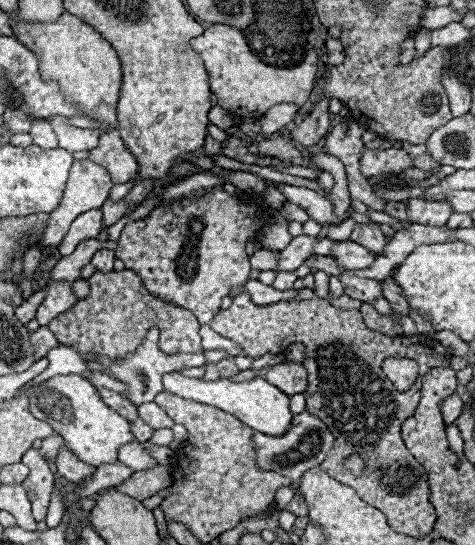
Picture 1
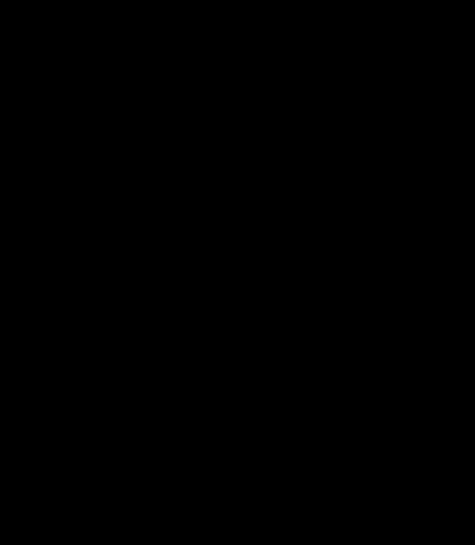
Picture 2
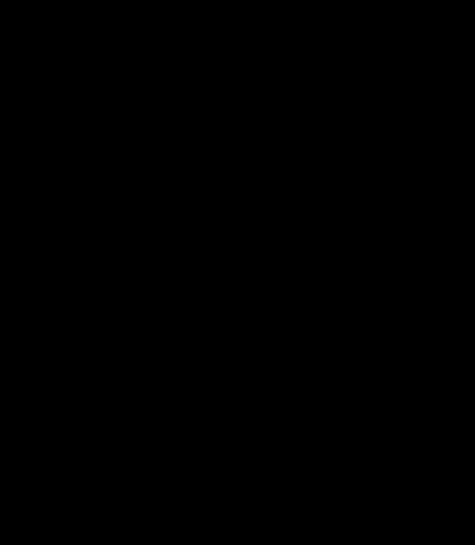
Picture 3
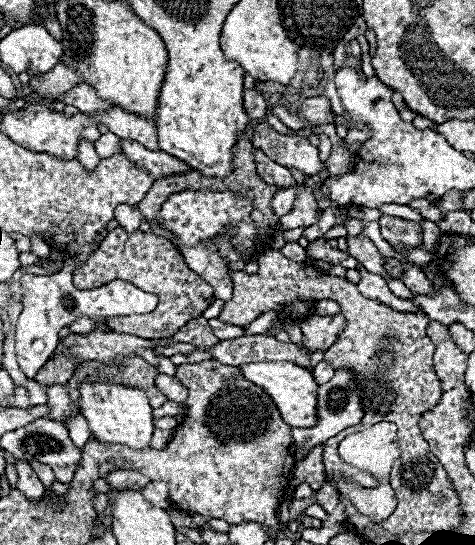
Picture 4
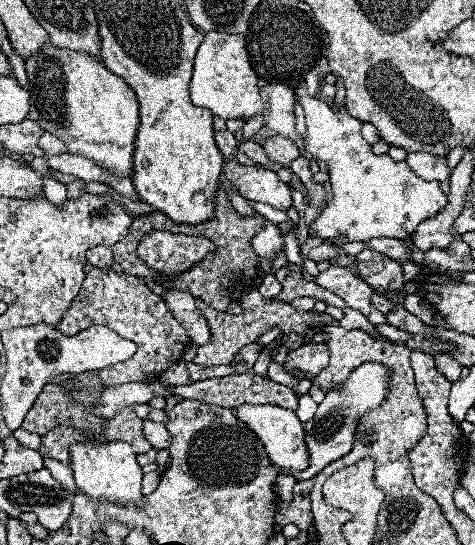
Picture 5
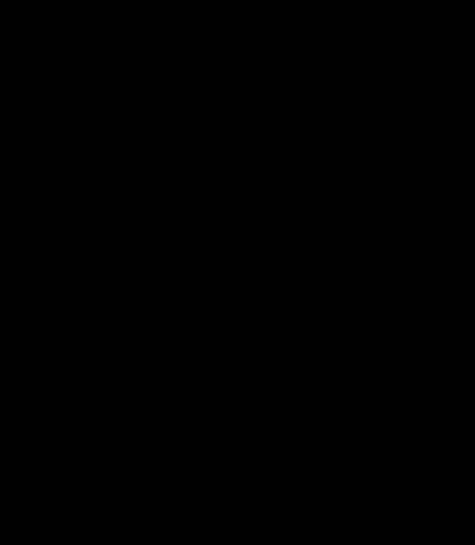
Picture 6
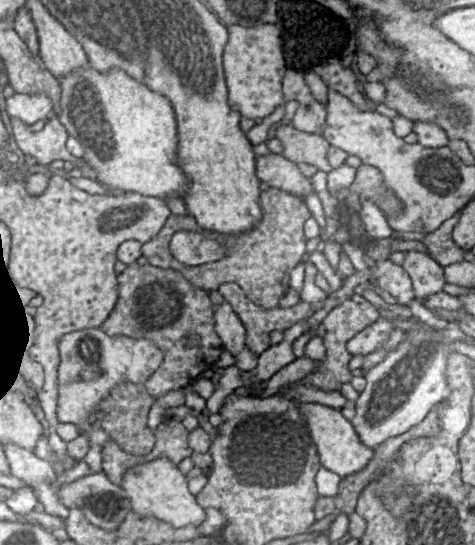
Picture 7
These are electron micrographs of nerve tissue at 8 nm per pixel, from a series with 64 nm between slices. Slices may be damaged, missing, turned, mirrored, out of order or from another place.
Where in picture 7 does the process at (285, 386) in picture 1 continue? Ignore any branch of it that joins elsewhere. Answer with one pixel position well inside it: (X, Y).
(368, 341)

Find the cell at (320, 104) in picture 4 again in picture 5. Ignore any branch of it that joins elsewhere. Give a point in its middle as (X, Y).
(280, 149)

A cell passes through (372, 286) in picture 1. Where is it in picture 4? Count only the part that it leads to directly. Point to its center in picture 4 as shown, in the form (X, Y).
(416, 280)

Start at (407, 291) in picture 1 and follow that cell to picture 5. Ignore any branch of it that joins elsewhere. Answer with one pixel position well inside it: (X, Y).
(466, 309)

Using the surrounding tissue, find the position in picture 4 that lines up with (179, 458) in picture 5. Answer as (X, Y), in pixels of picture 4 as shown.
(195, 414)

